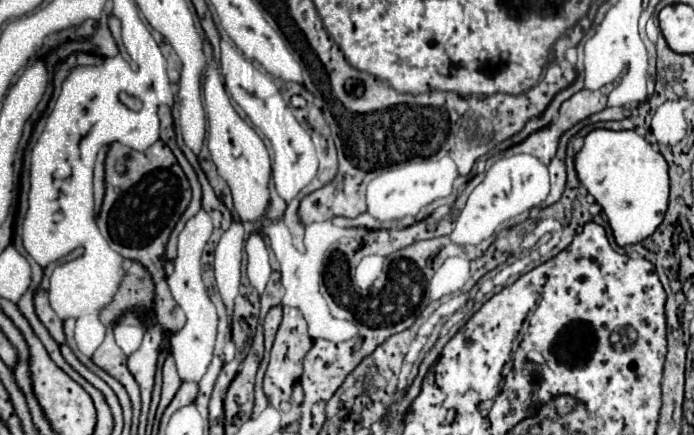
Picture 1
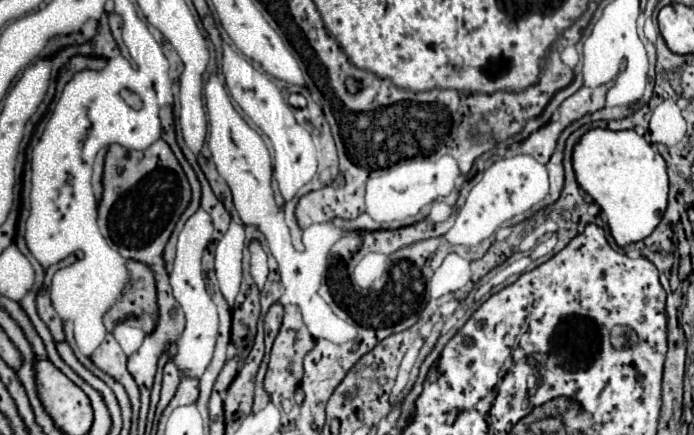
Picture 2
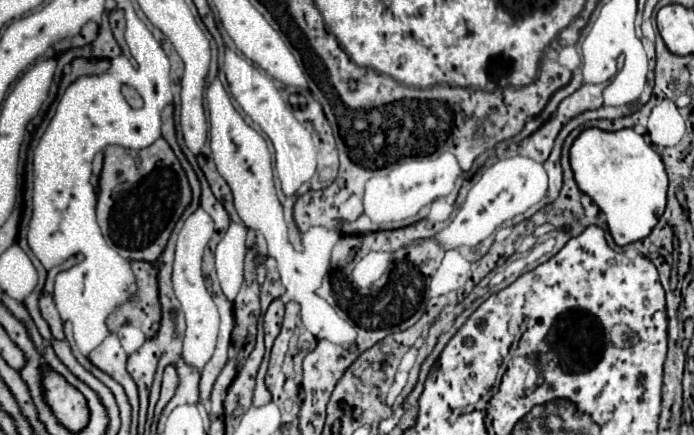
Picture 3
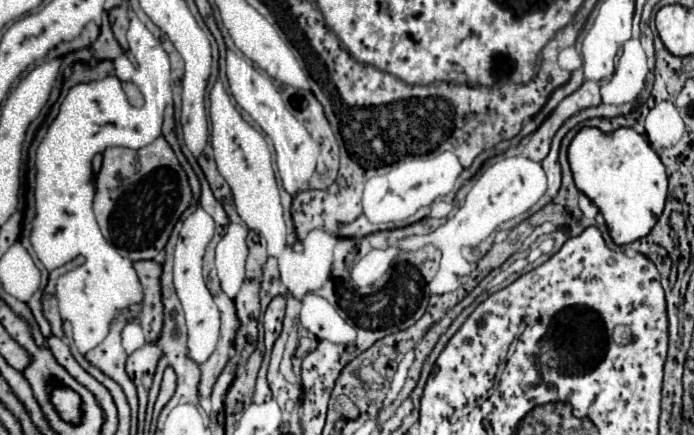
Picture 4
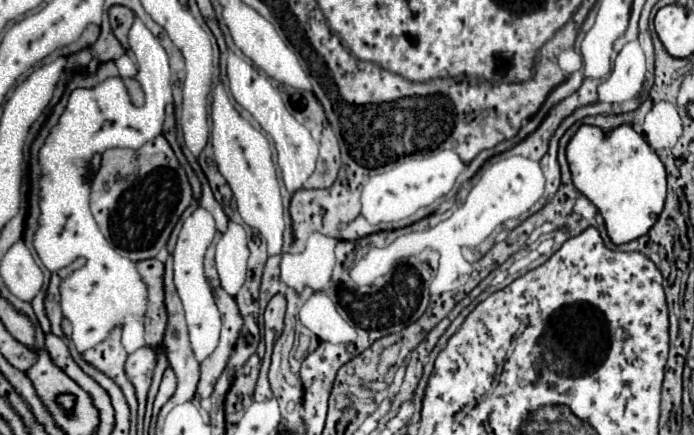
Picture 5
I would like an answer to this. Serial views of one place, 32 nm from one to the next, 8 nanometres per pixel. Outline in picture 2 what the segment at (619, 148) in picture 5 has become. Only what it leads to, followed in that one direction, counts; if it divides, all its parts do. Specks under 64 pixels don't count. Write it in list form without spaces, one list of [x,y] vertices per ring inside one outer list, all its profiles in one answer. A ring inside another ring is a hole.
[[[588,130],[574,148],[574,172],[584,188],[608,218],[610,232],[618,246],[634,244],[648,238],[660,224],[668,200],[666,162],[634,130]]]

